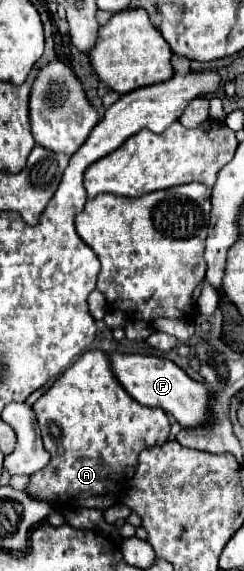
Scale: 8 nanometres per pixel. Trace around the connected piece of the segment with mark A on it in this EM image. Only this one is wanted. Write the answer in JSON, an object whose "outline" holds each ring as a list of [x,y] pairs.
{"outline":[[[93,349],[83,353],[57,381],[35,401],[33,411],[41,429],[41,439],[47,451],[51,453],[49,467],[37,471],[29,481],[29,495],[35,499],[45,499],[53,503],[77,505],[77,507],[95,507],[109,509],[117,503],[117,495],[111,497],[107,491],[119,491],[125,487],[125,469],[135,467],[137,455],[153,445],[163,445],[169,435],[169,419],[161,409],[139,405],[129,393],[123,391],[117,377],[111,369],[111,359],[107,353]]]}

